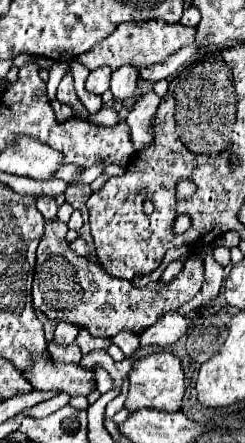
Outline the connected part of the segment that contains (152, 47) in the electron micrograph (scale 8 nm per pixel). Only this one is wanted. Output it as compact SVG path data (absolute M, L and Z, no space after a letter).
M143 20L143 24L119 24L111 36L107 36L101 44L91 48L91 52L85 52L77 60L87 66L89 70L95 70L97 66L109 66L111 70L117 70L123 64L131 64L137 70L145 66L153 66L159 62L165 62L171 54L175 54L181 46L187 46L195 42L195 28L179 24L167 24L165 20Z

